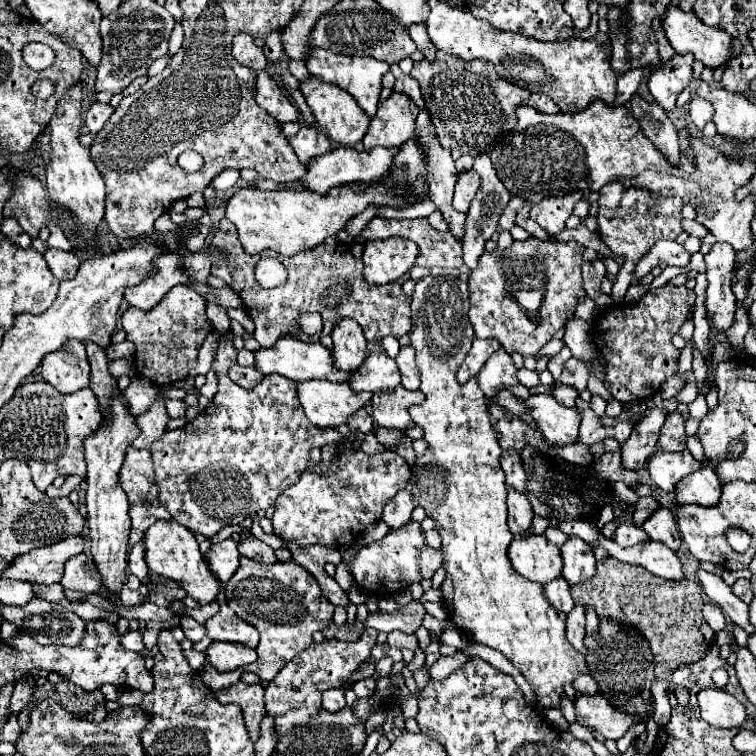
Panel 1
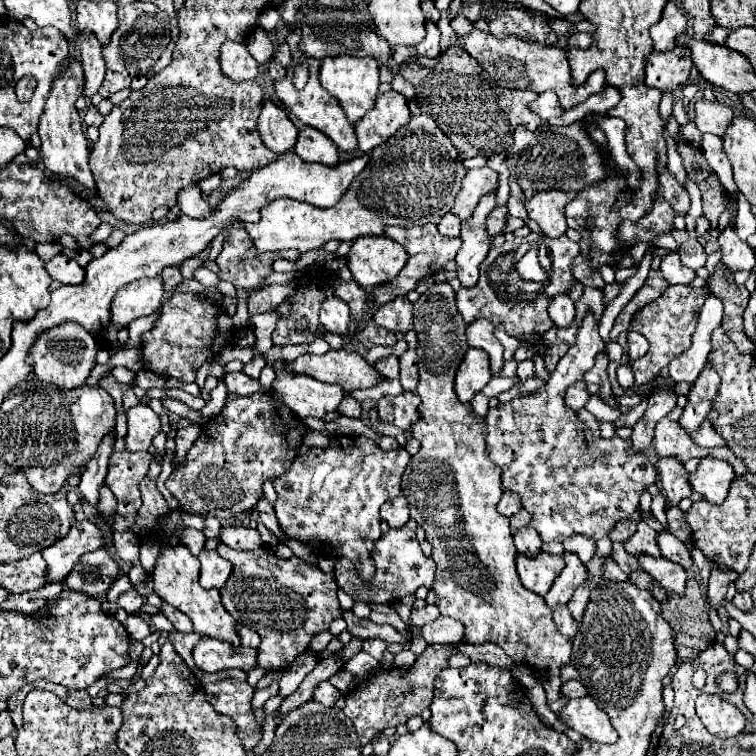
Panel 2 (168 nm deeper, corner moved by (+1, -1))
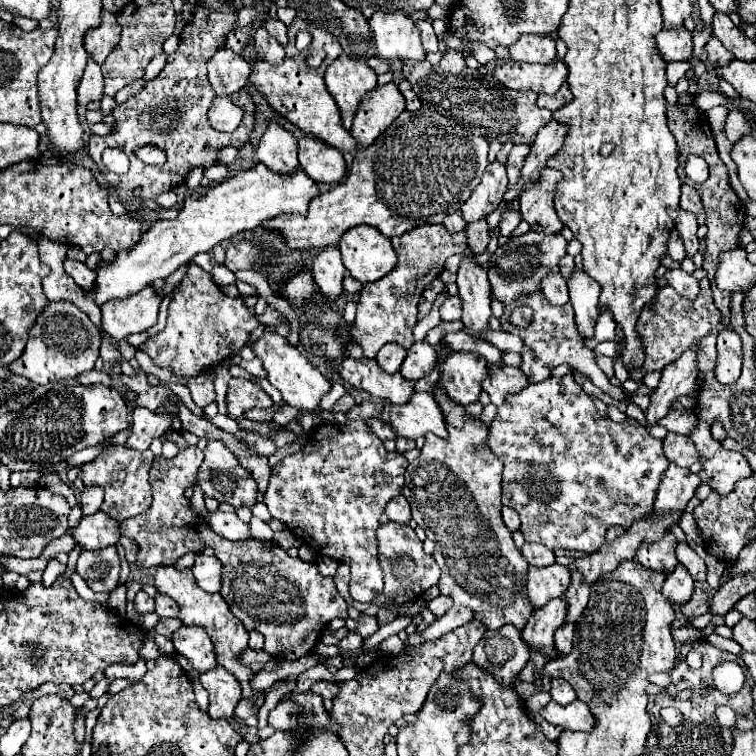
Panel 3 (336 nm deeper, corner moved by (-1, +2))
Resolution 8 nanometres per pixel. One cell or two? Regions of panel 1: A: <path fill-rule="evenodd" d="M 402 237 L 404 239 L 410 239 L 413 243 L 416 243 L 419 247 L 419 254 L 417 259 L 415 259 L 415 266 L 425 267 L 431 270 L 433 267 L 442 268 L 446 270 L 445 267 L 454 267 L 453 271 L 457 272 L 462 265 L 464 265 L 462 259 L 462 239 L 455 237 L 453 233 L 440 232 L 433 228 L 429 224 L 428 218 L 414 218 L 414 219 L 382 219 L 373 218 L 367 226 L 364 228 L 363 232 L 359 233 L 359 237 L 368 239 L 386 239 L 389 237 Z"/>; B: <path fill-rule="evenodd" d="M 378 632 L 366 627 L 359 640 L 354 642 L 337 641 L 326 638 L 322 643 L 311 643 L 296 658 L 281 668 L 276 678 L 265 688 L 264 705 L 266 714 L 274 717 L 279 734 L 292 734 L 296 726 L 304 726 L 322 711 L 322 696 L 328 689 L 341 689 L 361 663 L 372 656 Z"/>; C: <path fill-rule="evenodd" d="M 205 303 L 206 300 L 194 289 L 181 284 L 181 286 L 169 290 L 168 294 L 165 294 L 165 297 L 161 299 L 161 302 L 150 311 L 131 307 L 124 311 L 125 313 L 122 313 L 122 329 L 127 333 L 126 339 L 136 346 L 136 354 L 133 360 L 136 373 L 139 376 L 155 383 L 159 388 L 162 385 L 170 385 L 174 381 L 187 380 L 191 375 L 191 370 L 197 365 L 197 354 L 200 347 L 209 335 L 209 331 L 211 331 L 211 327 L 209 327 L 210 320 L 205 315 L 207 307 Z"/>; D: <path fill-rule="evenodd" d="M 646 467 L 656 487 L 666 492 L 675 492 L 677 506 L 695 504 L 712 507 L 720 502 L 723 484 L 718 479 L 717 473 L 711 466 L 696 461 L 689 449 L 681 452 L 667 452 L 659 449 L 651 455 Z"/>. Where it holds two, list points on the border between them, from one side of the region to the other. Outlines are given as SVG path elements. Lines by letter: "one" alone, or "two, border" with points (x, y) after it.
A: one
B: one
C: one
D: two, border (702, 465), (686, 474), (675, 485), (675, 491)

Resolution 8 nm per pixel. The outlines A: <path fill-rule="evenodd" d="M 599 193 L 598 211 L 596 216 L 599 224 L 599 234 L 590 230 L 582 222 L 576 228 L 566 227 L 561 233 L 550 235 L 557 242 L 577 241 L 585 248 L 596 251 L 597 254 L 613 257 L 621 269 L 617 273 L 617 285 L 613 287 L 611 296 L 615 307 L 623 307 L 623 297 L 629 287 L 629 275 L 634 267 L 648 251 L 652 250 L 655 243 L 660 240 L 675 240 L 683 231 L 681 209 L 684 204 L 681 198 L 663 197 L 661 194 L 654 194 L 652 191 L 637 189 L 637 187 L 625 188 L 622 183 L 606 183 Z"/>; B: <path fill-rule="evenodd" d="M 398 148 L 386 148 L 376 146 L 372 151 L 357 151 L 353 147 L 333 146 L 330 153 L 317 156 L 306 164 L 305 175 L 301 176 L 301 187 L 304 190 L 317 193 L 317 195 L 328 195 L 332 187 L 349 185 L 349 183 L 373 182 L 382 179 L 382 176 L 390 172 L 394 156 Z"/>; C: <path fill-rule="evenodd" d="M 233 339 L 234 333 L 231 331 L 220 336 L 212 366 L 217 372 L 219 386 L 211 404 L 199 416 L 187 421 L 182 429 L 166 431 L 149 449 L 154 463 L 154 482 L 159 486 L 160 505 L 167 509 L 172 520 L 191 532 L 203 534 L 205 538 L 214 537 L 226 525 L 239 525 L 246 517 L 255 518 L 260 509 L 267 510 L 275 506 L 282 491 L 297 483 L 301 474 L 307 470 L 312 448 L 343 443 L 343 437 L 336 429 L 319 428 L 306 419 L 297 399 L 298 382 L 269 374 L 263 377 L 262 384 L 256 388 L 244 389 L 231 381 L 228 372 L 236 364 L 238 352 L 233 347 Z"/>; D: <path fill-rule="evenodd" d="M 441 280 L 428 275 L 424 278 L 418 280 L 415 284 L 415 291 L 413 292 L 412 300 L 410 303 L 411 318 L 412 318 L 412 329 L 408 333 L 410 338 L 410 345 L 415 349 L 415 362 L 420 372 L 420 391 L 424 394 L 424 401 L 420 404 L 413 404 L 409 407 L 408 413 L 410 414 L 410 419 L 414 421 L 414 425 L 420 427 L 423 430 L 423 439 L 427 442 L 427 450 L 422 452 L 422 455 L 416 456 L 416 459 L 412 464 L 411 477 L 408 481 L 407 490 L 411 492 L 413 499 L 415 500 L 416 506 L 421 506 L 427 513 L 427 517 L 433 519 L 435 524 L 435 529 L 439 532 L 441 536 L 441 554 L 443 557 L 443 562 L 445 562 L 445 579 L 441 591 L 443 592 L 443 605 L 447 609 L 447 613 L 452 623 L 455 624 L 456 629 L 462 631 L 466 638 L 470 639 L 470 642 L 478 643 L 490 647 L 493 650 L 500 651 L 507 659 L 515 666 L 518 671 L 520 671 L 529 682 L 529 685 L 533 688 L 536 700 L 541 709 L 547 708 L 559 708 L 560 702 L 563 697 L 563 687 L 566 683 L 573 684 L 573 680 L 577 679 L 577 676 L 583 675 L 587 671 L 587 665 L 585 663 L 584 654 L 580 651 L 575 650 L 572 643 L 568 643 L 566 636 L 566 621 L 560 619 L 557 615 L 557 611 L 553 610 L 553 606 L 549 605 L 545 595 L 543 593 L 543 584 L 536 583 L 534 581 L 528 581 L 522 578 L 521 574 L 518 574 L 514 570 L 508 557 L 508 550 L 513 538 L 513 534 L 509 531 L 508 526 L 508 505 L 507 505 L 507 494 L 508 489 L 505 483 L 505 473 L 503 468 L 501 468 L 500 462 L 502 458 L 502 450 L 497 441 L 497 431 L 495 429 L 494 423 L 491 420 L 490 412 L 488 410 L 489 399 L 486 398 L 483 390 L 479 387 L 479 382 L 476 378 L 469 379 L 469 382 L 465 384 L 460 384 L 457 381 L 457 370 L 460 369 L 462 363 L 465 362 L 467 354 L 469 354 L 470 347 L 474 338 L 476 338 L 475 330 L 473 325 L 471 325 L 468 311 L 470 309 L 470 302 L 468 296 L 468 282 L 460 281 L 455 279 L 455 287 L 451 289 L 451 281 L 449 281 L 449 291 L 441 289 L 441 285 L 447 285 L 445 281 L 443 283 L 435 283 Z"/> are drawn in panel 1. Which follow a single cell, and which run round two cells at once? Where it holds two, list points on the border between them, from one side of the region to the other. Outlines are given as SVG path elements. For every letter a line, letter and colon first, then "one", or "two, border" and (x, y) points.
A: two, border (599, 234), (602, 242), (615, 255), (623, 259), (621, 266)
B: one
C: one
D: one

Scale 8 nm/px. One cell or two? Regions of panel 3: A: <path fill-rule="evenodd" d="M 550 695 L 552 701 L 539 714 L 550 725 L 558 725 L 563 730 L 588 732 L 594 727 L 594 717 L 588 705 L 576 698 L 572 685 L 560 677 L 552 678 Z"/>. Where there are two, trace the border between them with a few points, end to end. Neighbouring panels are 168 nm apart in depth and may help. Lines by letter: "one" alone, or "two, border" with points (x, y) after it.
A: two, border (577, 698), (565, 704), (552, 700)

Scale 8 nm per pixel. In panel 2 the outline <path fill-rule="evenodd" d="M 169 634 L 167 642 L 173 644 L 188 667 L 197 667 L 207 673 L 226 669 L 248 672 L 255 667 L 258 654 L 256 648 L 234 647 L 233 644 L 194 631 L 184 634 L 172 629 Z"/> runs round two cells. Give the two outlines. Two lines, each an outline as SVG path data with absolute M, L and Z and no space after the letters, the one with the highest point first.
M172 629L169 634L167 642L173 644L176 652L179 652L180 657L184 658L188 667L194 668L195 662L193 660L192 650L200 642L200 639L204 638L204 635L200 635L194 631L184 634L176 631L176 629Z
M206 635L192 650L195 667L207 673L226 669L239 669L248 672L255 667L257 654L256 648L234 647L233 644Z

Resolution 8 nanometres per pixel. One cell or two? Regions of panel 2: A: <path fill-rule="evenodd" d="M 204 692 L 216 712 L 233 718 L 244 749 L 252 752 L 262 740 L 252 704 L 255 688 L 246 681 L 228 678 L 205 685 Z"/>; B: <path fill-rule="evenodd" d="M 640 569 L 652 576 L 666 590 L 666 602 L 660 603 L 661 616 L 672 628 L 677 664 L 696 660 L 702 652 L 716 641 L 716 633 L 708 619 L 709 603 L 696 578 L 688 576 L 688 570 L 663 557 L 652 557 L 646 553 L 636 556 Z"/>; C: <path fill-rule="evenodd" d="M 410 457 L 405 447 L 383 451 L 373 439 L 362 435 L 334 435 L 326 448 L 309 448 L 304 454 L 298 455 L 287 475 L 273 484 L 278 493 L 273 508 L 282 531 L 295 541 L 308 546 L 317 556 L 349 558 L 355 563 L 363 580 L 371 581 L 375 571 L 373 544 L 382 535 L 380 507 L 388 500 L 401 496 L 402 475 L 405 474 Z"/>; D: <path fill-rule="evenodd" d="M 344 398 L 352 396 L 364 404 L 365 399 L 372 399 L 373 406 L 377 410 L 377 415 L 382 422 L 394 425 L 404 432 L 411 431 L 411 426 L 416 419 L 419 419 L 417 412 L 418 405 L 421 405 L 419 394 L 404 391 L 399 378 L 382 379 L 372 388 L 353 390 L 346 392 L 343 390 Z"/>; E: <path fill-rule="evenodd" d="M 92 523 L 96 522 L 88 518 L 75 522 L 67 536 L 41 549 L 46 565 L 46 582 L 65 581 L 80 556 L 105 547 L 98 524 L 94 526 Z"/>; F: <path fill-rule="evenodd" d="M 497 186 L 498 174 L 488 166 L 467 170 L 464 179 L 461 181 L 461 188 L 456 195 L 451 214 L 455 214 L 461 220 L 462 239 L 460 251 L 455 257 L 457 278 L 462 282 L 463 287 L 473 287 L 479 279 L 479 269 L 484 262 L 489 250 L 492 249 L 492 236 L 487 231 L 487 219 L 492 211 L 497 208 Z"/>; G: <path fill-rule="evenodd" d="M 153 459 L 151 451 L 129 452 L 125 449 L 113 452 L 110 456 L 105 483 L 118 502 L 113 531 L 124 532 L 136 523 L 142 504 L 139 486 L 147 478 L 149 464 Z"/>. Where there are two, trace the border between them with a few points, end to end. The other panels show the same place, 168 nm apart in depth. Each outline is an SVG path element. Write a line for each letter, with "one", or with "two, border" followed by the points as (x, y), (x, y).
A: one
B: two, border (688, 576), (684, 582), (684, 591), (681, 594), (666, 590)
C: one
D: two, border (405, 391), (396, 395), (382, 395), (374, 403)
E: one
F: two, border (496, 191), (493, 190), (484, 194), (478, 200), (473, 212), (461, 221)
G: one

